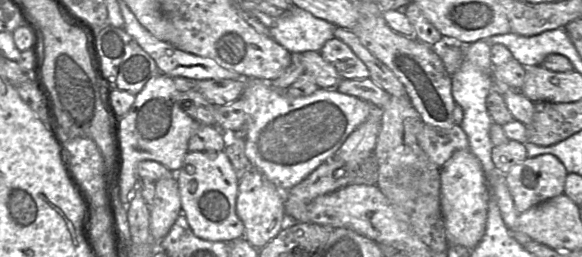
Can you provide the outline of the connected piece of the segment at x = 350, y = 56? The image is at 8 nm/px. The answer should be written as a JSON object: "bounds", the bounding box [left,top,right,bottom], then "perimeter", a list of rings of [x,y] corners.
{"bounds":[320,38,370,79],"perimeter":[[[337,38],[328,40],[320,51],[322,58],[331,64],[343,79],[366,79],[370,72],[352,49]]]}

